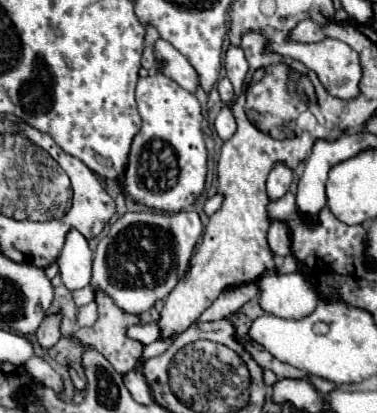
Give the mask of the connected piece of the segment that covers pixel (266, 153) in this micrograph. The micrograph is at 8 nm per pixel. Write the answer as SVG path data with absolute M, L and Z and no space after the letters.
M242 91L231 107L237 119L237 133L223 143L217 163L219 193L225 197L223 205L217 213L209 217L203 239L189 263L187 273L179 279L177 287L165 299L165 307L159 319L163 337L177 335L185 331L189 325L193 325L199 319L199 315L219 297L223 289L257 281L263 275L263 271L275 267L273 255L267 245L269 211L265 181L269 171L277 163L285 163L285 167L295 169L301 161L305 161L313 143L317 141L317 135L309 131L301 137L275 141L249 123L249 119L245 117L245 100L245 92Z

